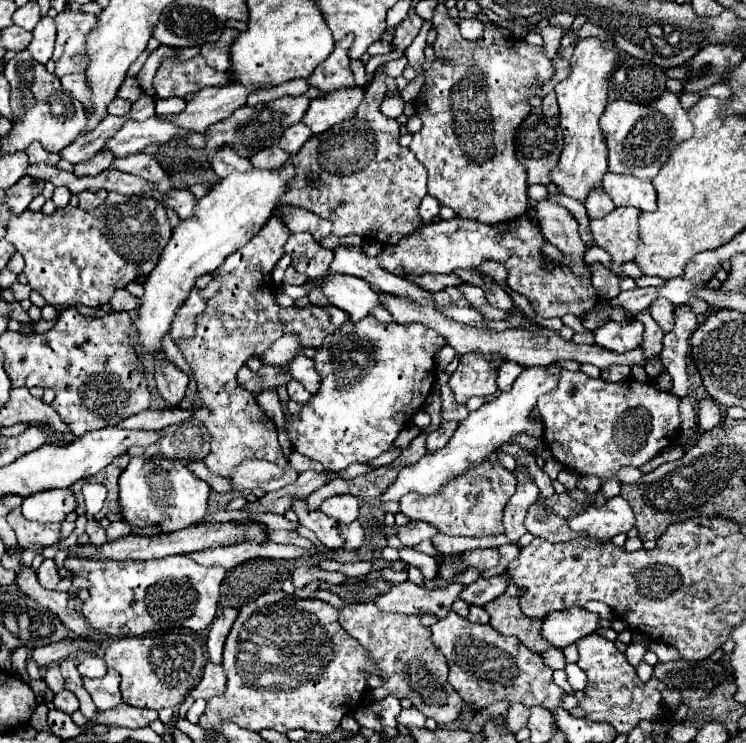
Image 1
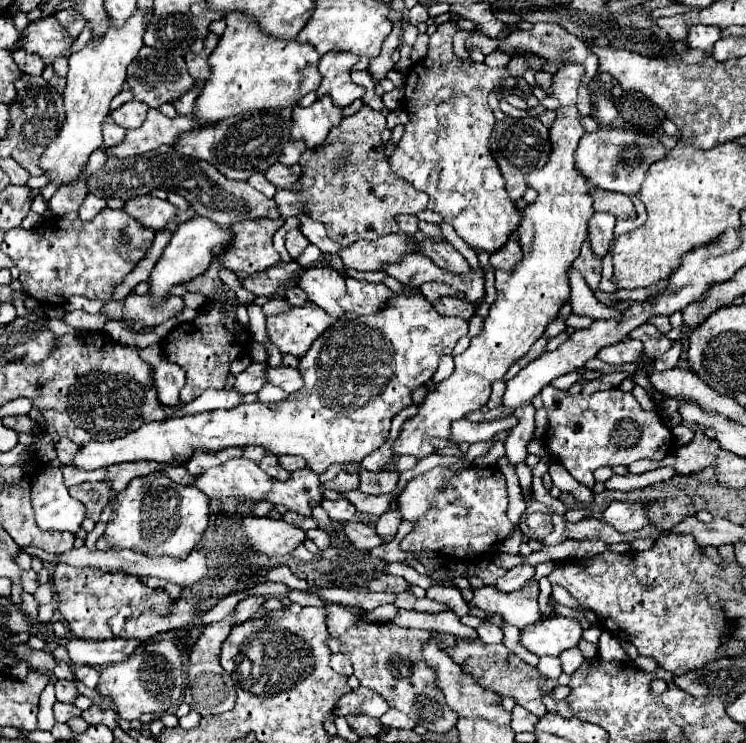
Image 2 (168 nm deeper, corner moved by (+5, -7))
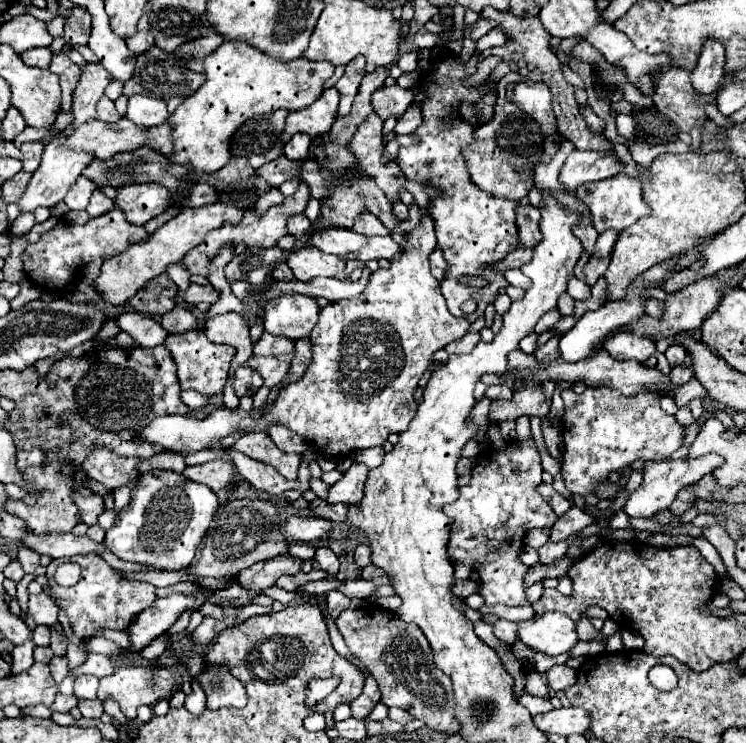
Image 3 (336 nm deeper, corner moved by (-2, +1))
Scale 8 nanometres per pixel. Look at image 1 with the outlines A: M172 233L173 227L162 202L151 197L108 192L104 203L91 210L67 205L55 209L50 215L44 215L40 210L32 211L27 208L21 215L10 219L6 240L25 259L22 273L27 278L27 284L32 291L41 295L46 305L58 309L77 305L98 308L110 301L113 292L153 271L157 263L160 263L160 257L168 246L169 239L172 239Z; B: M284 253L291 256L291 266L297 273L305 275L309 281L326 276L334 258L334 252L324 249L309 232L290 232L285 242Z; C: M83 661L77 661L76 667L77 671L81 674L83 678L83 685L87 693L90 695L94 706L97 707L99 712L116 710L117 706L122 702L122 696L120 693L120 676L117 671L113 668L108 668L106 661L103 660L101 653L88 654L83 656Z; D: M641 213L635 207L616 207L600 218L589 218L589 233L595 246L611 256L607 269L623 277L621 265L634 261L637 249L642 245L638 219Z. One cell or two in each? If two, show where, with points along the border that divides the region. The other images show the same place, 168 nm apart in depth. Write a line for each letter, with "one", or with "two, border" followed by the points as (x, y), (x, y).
A: one
B: one
C: two, border (108, 668), (100, 677), (84, 678)
D: one

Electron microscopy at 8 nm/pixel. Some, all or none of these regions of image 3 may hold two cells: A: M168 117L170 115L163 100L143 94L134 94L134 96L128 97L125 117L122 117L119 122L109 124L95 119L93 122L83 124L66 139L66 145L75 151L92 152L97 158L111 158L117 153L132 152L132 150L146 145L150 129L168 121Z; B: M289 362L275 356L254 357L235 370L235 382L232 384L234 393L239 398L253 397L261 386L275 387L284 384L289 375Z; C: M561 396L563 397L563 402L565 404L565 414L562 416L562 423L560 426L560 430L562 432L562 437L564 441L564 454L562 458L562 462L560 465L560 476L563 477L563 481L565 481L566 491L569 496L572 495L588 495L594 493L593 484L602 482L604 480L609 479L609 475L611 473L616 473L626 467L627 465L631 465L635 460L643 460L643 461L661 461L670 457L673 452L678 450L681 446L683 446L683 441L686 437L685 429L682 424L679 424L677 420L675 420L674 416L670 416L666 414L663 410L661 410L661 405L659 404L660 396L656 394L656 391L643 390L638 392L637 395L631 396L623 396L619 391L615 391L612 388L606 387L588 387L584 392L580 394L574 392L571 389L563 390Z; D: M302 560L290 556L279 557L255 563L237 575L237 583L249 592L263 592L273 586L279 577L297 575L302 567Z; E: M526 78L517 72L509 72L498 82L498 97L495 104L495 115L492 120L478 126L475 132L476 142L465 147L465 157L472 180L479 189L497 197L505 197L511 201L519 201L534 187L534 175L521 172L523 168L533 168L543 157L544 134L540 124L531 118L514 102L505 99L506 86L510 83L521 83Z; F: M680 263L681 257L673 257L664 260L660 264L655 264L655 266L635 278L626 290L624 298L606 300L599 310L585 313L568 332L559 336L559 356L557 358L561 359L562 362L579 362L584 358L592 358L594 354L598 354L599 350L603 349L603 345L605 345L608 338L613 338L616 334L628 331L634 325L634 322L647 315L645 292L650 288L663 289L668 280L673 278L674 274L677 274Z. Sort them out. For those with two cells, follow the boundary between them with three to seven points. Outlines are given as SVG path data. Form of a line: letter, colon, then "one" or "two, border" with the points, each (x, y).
A: two, border (125, 117), (138, 125), (145, 125), (150, 128)
B: two, border (246, 365), (249, 365), (259, 374), (264, 384)
C: one
D: one
E: one
F: one

